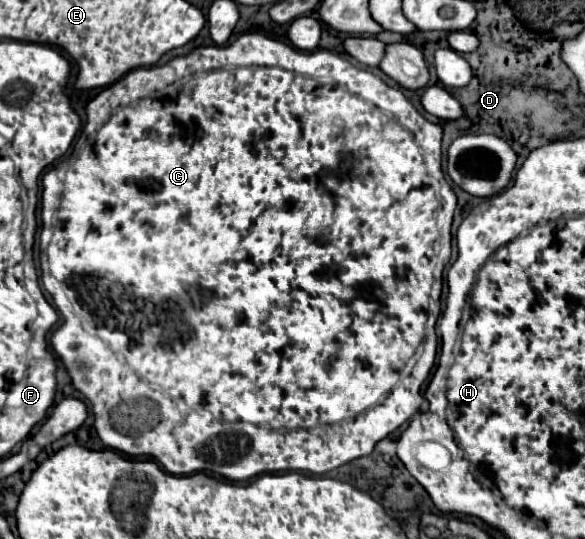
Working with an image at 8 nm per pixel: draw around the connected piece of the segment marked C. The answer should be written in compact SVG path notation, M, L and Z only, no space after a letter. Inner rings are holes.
M257 32L241 34L234 44L202 46L164 65L154 66L130 71L85 106L86 122L69 157L42 180L44 226L39 239L42 285L54 298L62 316L50 344L68 366L74 388L90 402L98 436L118 452L152 458L170 474L212 472L230 480L250 480L266 472L290 470L324 474L354 458L368 456L376 442L420 412L424 402L420 388L437 354L435 326L441 315L444 271L452 252L452 216L458 206L458 198L442 170L442 126L428 122L400 88L386 86L378 76L352 66L342 56L328 50L298 52ZM180 78L182 82L176 90L168 86ZM182 400L188 400L190 410L182 410Z

